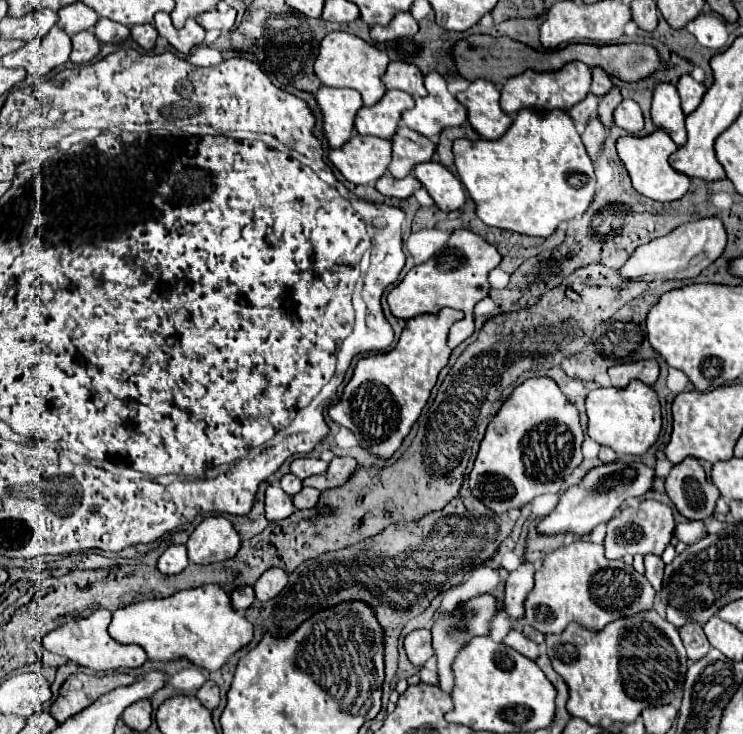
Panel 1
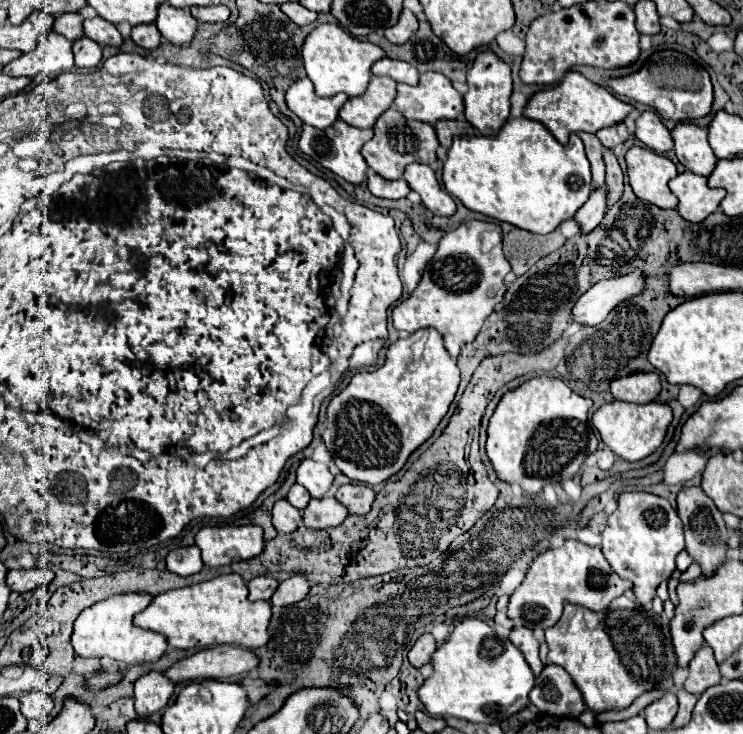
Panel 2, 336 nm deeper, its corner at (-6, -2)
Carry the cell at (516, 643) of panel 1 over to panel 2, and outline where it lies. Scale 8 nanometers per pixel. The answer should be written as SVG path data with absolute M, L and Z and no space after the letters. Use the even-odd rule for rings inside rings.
M557 664L543 666L535 680L535 688L529 692L531 702L551 716L579 716L585 710L583 698L575 688L571 676Z

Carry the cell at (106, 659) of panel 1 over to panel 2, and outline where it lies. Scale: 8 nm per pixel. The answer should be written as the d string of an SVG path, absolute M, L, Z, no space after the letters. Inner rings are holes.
M121 594L121 596L111 596L107 600L101 600L87 610L79 614L79 618L73 624L73 650L81 658L113 658L125 664L145 664L145 662L155 662L163 656L167 648L165 636L137 628L133 624L133 616L141 612L147 604L151 602L149 594Z

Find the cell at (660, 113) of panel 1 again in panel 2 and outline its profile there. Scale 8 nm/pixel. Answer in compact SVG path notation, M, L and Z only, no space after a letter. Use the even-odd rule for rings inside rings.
M681 122L671 130L671 138L675 142L675 154L679 162L693 174L709 176L715 168L717 156L713 154L707 142L707 130L693 124Z

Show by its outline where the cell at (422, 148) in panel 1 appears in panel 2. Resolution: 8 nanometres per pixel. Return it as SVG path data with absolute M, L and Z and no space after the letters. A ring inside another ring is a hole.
M389 108L379 116L379 120L373 126L375 136L363 146L363 158L367 164L383 178L387 180L397 180L403 176L403 170L407 164L421 162L421 164L433 164L437 162L437 148L439 140L435 130L429 124L417 122L417 120L405 120L395 108Z

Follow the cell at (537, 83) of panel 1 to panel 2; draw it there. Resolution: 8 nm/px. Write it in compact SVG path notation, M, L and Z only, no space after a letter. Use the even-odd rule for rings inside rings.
M571 70L565 74L565 80L553 88L539 90L527 102L523 116L541 122L561 144L567 144L571 132L597 132L599 128L613 126L633 110L631 104L615 98L607 88L587 80L583 74Z

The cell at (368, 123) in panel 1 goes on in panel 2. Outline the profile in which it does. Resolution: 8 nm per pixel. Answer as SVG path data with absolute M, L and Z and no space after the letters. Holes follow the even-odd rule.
M373 76L367 92L359 98L349 98L339 110L339 118L349 126L373 128L377 118L393 106L397 96L397 82L391 78Z

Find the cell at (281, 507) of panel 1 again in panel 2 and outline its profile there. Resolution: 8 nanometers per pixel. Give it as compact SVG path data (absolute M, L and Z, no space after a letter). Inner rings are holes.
M285 498L277 500L273 506L273 526L277 532L293 532L301 524L301 512L293 508Z

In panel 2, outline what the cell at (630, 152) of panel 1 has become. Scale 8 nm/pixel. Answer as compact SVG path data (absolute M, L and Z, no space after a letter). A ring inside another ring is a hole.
M633 146L625 154L627 176L635 196L659 208L675 208L677 196L669 192L667 182L677 176L677 166L649 148Z

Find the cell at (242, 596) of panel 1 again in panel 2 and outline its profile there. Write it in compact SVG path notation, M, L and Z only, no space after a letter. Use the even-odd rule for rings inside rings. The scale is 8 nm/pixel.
M267 576L253 578L247 584L247 588L249 588L249 600L251 602L255 602L255 600L269 600L277 586L279 586L279 582L275 578L267 578Z

